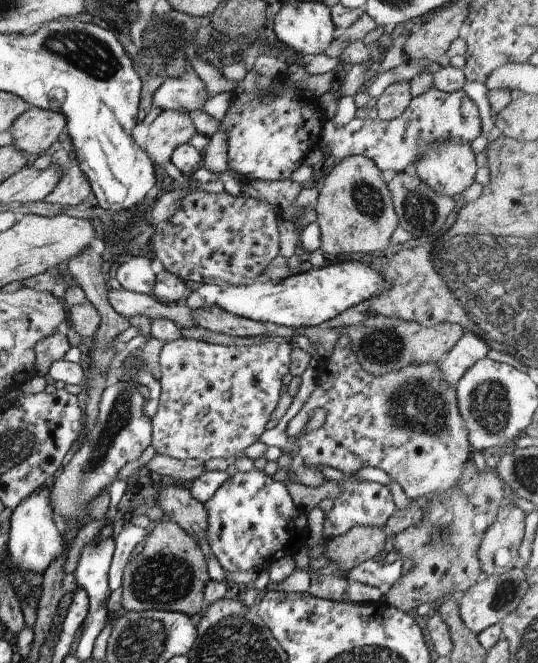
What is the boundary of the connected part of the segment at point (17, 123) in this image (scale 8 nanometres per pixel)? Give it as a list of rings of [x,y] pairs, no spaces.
[[[31,106],[10,125],[8,132],[13,138],[10,146],[32,160],[54,144],[65,125],[63,114]]]

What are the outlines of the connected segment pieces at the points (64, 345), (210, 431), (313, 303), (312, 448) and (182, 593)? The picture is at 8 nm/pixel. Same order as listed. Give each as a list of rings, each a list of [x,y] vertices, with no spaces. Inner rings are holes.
[[[59,329],[46,338],[39,340],[34,347],[36,353],[36,368],[38,376],[45,376],[50,365],[57,360],[63,359],[71,346],[65,334],[65,329]]]
[[[185,337],[167,342],[162,347],[158,365],[154,367],[161,384],[161,395],[156,414],[151,418],[151,445],[154,446],[157,453],[167,454],[177,459],[197,459],[200,462],[204,462],[210,460],[210,458],[226,458],[232,461],[234,456],[238,456],[245,448],[259,440],[262,433],[266,430],[270,414],[274,412],[274,408],[276,408],[276,404],[280,400],[279,395],[281,394],[281,388],[284,386],[282,380],[290,372],[292,351],[293,341],[287,339],[275,339],[274,341],[270,340],[270,342],[252,342],[250,346],[248,342],[240,342],[240,346],[224,346]]]
[[[346,259],[323,268],[310,269],[305,273],[291,274],[282,280],[254,282],[244,285],[193,284],[188,296],[182,301],[190,310],[219,306],[229,313],[261,323],[281,324],[292,328],[320,326],[344,310],[378,297],[391,288],[391,282],[370,263]]]
[[[340,335],[339,339],[335,342],[330,354],[322,353],[318,358],[318,373],[316,386],[314,391],[310,394],[307,402],[302,406],[302,409],[288,421],[286,427],[286,434],[294,439],[298,443],[297,454],[303,460],[303,464],[307,467],[315,466],[330,466],[336,467],[338,471],[341,471],[344,475],[352,476],[362,468],[368,466],[374,466],[381,468],[386,472],[392,481],[398,482],[402,487],[402,490],[407,494],[408,498],[412,501],[416,501],[417,498],[422,498],[426,494],[436,494],[444,491],[449,491],[460,480],[460,475],[463,469],[463,464],[468,460],[469,453],[471,452],[471,444],[468,440],[469,430],[465,425],[464,417],[460,414],[456,386],[451,385],[448,381],[444,380],[440,370],[440,362],[420,363],[405,366],[397,371],[387,372],[384,374],[370,374],[364,367],[358,362],[356,355],[352,350],[352,343],[348,335]],[[316,409],[324,409],[326,416],[322,426],[315,428],[314,430],[305,431],[305,426],[310,420],[312,413]]]
[[[172,519],[156,525],[145,541],[142,552],[123,570],[122,607],[126,611],[180,611],[188,616],[202,612],[209,574],[200,545]]]

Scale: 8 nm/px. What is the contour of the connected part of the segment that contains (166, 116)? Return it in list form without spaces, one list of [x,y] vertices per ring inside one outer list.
[[[163,110],[149,125],[145,151],[153,162],[166,167],[174,149],[187,143],[194,134],[196,130],[189,112]]]

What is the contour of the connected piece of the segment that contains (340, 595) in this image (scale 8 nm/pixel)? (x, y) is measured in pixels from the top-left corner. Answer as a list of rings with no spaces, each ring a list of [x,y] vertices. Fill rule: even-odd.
[[[334,561],[328,566],[313,570],[310,572],[311,585],[308,592],[319,599],[346,602],[345,594],[349,587],[345,581],[345,573]]]

